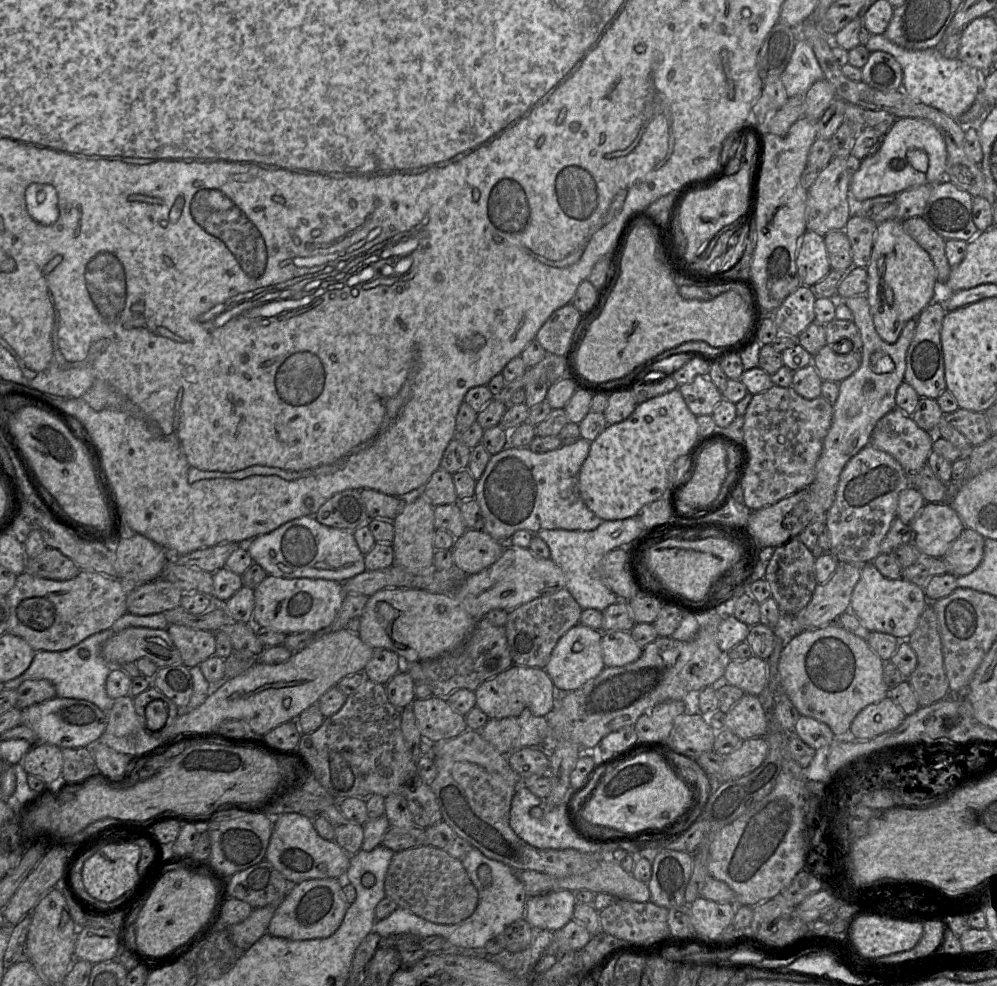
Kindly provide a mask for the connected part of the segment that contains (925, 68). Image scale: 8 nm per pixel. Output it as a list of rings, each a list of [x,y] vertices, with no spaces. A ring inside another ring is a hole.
[[[871,34],[864,45],[872,51],[885,51],[891,54],[901,65],[903,71],[902,91],[913,101],[933,107],[951,118],[958,120],[974,103],[981,91],[981,74],[959,58],[948,59],[942,55],[939,47],[923,50],[910,50],[890,41],[884,34]]]

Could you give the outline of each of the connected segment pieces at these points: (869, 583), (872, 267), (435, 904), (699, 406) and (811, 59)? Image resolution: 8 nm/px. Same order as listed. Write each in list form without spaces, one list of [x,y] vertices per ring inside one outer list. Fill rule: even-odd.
[[[867,562],[861,565],[860,579],[852,591],[848,611],[870,632],[882,632],[907,640],[917,627],[928,602],[923,587],[904,578],[888,579],[878,571],[873,562]]]
[[[896,218],[877,224],[870,262],[866,267],[866,298],[878,335],[887,343],[897,341],[904,324],[918,315],[941,294],[930,255],[902,227]]]
[[[430,845],[410,848],[394,854],[385,879],[385,894],[406,909],[430,922],[455,925],[468,919],[478,905],[478,891],[472,884],[461,860],[450,856],[444,849]]]
[[[697,375],[690,383],[679,385],[678,390],[695,416],[711,415],[723,398],[708,375]]]
[[[799,37],[789,63],[780,76],[788,97],[803,96],[814,82],[823,78],[824,73],[811,45]]]

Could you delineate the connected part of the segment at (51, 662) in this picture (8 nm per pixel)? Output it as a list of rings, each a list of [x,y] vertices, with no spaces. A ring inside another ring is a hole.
[[[163,612],[147,616],[125,613],[110,628],[87,637],[68,650],[35,652],[29,668],[19,677],[4,683],[5,689],[17,690],[26,680],[45,679],[54,685],[56,697],[86,700],[95,704],[108,714],[113,706],[114,700],[107,695],[105,685],[112,666],[102,657],[101,650],[103,644],[116,633],[129,627],[166,629],[168,625]]]

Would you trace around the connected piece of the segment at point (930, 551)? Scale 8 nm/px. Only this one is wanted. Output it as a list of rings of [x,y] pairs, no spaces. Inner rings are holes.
[[[948,502],[926,503],[916,517],[909,523],[913,531],[912,542],[923,556],[942,558],[952,543],[965,529],[958,513]]]

